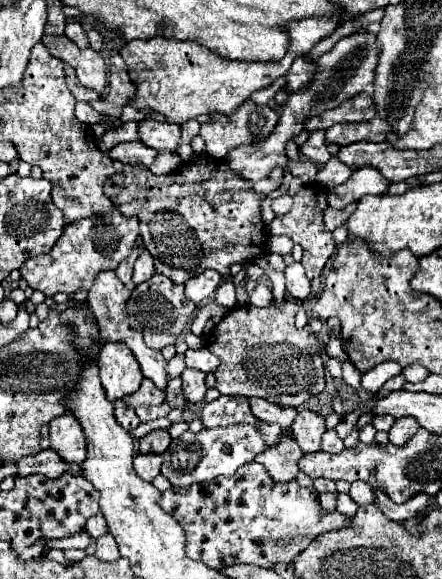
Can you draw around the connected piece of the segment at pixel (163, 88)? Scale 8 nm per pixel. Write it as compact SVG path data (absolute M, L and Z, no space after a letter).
M334 17L302 19L288 23L286 29L290 33L290 47L284 61L278 63L242 63L242 61L224 59L194 41L176 41L162 37L154 37L148 41L142 39L130 41L120 49L120 55L128 65L128 75L136 85L136 97L132 97L128 105L136 109L152 109L164 115L168 123L178 123L178 125L196 119L200 115L218 113L230 117L248 99L250 93L268 87L278 77L286 75L292 61L298 55L310 53L310 49L320 39L332 35L336 25L338 21Z

